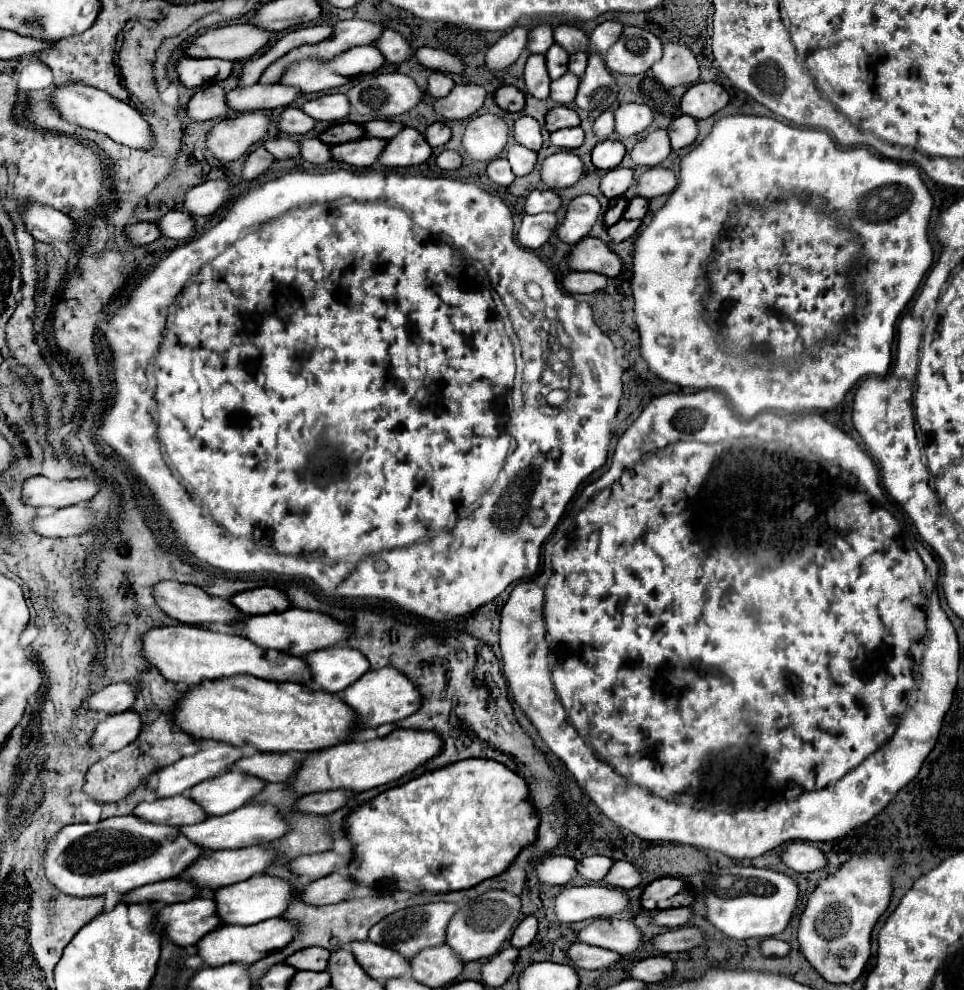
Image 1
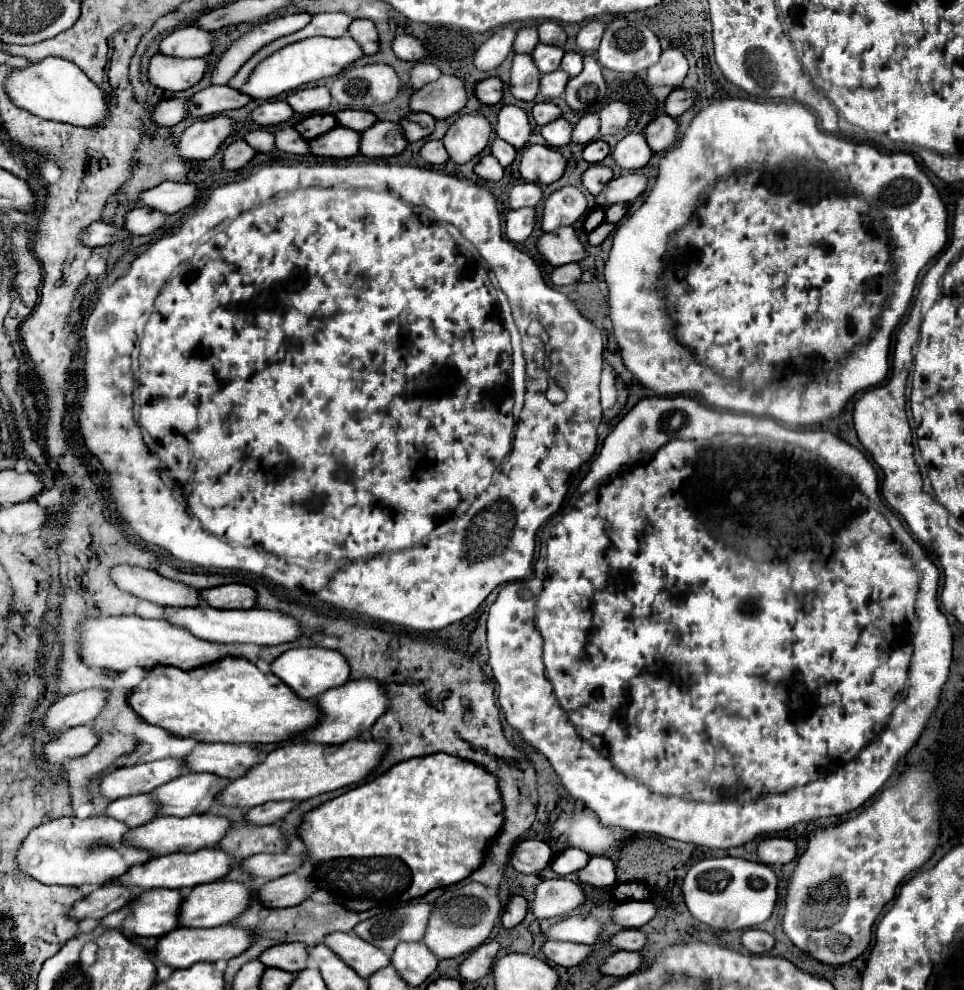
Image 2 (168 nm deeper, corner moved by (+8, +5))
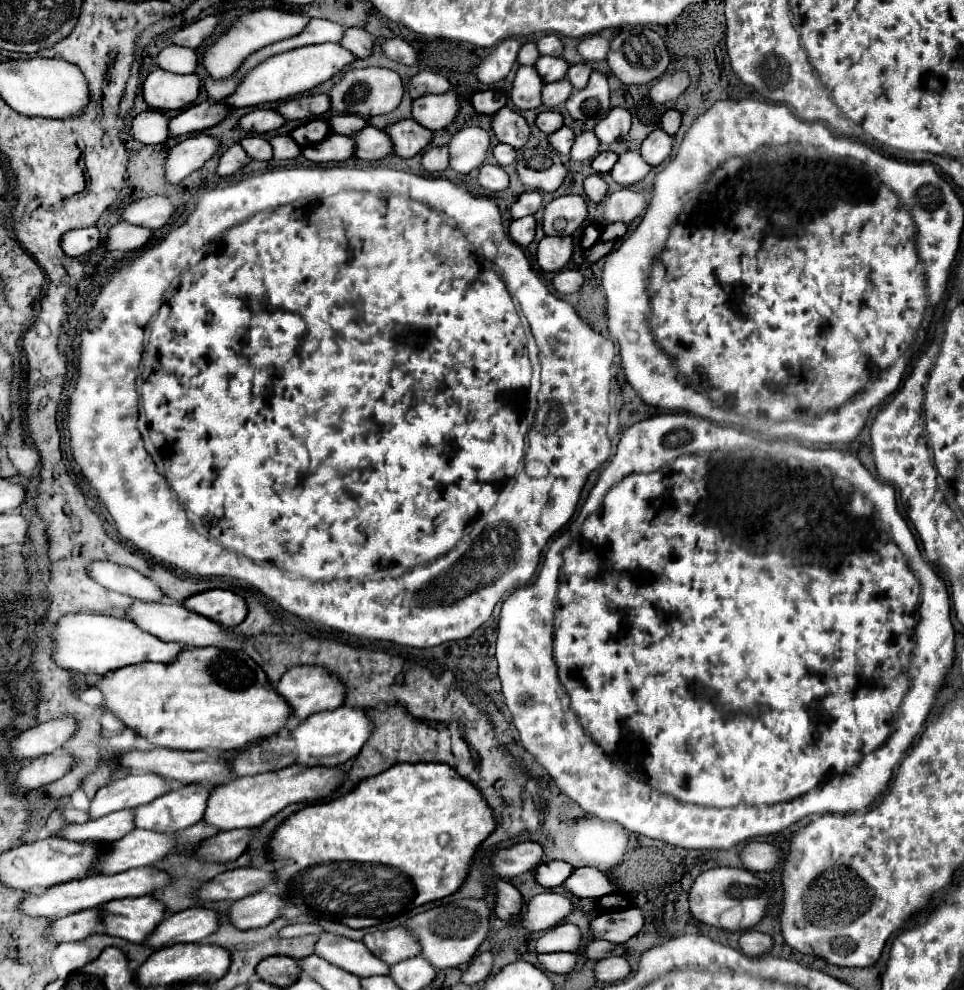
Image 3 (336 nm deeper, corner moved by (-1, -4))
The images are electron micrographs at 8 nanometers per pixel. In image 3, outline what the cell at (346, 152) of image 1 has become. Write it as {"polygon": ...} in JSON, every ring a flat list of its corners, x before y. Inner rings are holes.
{"polygon":[[328,133,320,143,304,147,302,155,314,163,328,163,328,161,344,161,352,157,352,151,354,151,352,139]]}

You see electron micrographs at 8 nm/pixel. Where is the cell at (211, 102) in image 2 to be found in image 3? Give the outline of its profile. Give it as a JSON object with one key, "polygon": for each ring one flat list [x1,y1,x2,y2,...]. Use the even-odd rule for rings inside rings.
{"polygon":[[204,101,200,105,188,107,168,123,168,135,178,137,184,133,194,133,194,131,204,131,208,127,214,127,228,115,228,107,222,101]]}

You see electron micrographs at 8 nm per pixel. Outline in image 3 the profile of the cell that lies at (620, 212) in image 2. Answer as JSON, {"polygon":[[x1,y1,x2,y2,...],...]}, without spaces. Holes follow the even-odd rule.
{"polygon":[[612,223,612,225,606,225,602,227,602,235,600,235,600,241,618,241,626,235,628,231,628,225,624,223]]}

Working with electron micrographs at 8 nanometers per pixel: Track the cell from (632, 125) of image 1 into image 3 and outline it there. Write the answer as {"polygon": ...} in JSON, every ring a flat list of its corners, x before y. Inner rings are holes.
{"polygon":[[614,107,600,123,596,123,594,133,600,143,610,145,616,139,624,137,628,133,628,129,630,129,630,111,622,109,622,107]]}

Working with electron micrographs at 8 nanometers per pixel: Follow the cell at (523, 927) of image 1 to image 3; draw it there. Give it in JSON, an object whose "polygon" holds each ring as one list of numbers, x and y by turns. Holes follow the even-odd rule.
{"polygon":[[494,879,494,889,496,889,494,915,502,921,508,921,512,915,516,915,516,911,520,911,520,907,524,905,524,899,516,887,512,887,508,881,502,881,502,879]]}

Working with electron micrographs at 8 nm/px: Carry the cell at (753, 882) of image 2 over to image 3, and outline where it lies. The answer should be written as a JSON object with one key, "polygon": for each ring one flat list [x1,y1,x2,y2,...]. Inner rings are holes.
{"polygon":[[734,867,708,869,696,877,690,889,692,915,706,925,714,925,714,927,730,929,730,931,752,929,764,917,766,905,768,905,766,883,754,877,746,869,734,869]]}

